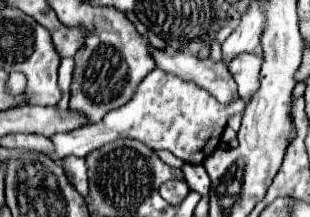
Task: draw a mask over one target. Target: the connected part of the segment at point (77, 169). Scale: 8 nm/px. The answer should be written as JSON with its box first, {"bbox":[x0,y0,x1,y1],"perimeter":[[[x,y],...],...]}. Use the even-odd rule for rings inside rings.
{"bbox":[64,158,92,200],"perimeter":[[[64,158],[64,166],[74,176],[74,188],[84,196],[84,200],[92,200],[88,198],[88,166],[84,166],[84,158]]]}

